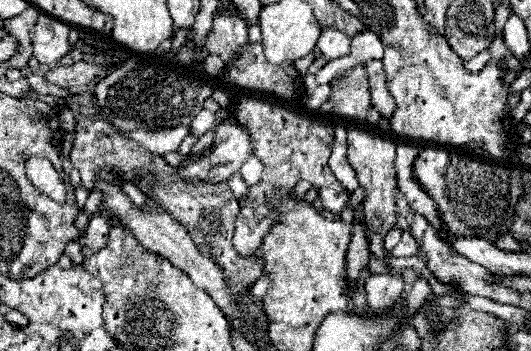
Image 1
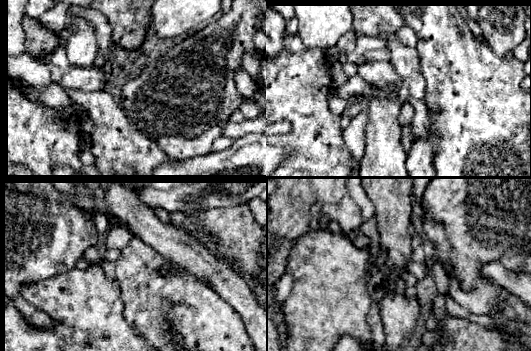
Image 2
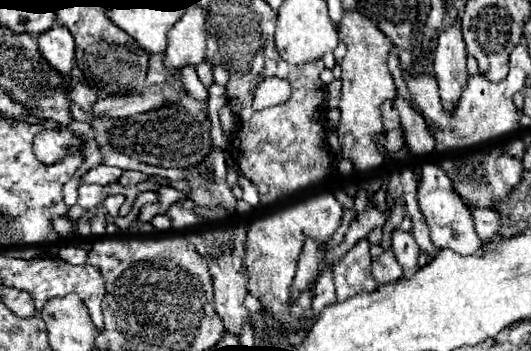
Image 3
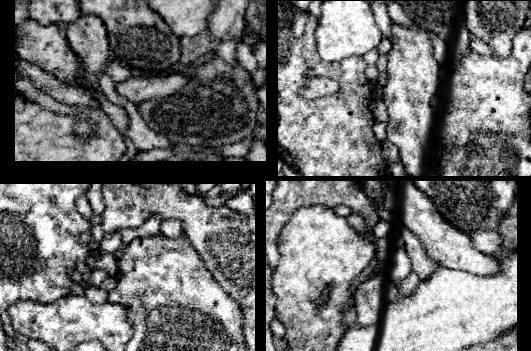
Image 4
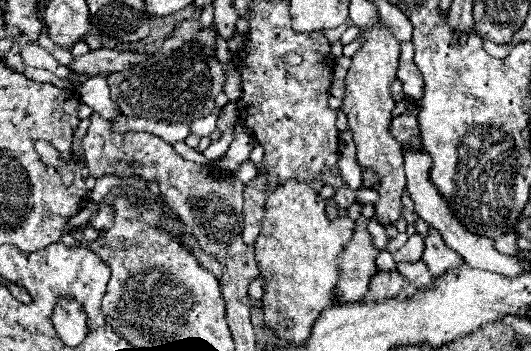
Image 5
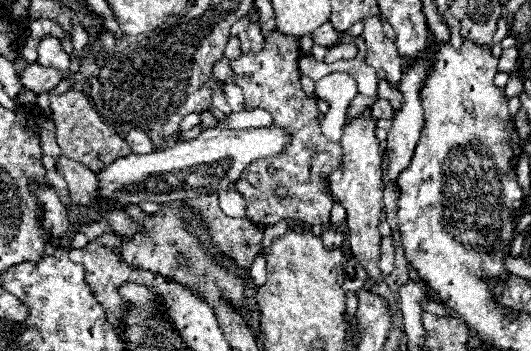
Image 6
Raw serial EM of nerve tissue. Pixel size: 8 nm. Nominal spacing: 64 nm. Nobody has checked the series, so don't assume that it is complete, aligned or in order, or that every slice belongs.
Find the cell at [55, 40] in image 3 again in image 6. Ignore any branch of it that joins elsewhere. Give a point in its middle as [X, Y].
[51, 54]

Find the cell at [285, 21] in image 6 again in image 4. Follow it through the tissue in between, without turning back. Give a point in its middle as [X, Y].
[349, 28]

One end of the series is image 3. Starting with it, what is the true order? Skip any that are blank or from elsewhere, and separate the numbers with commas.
3, 4, 5, 1, 2, 6

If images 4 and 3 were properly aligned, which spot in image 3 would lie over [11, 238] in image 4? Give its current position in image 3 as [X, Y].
[0, 226]

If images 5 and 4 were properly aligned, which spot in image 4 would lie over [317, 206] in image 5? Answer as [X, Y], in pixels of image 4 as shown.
[339, 234]

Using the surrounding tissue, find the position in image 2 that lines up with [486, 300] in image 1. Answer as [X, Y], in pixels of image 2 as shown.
[499, 321]

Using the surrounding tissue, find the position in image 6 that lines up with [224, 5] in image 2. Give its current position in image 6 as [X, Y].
[191, 2]

